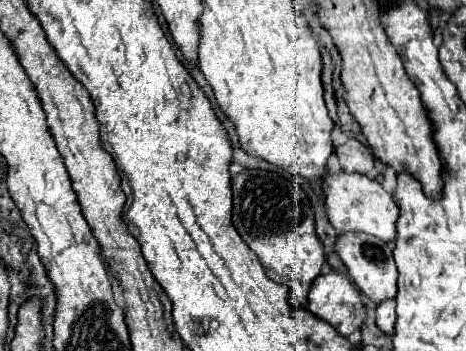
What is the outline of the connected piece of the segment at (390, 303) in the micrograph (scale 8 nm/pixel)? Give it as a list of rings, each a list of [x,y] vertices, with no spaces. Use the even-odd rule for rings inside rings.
[[[388,299],[388,301],[380,303],[378,309],[376,309],[376,325],[386,335],[392,335],[394,333],[394,323],[396,323],[394,307],[396,307],[396,301],[394,299]]]

